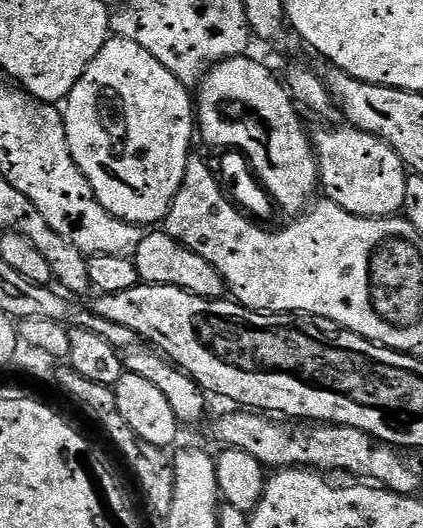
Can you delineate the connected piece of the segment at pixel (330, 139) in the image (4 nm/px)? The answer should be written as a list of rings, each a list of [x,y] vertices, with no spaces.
[[[353,126],[322,128],[312,136],[312,143],[320,161],[320,184],[325,199],[336,202],[348,214],[364,218],[396,216],[406,206],[406,164],[379,136],[361,132]]]

